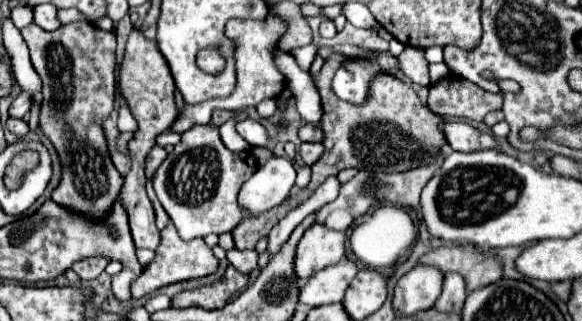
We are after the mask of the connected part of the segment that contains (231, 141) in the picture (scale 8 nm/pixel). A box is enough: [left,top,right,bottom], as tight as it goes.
[220,121,250,151]

